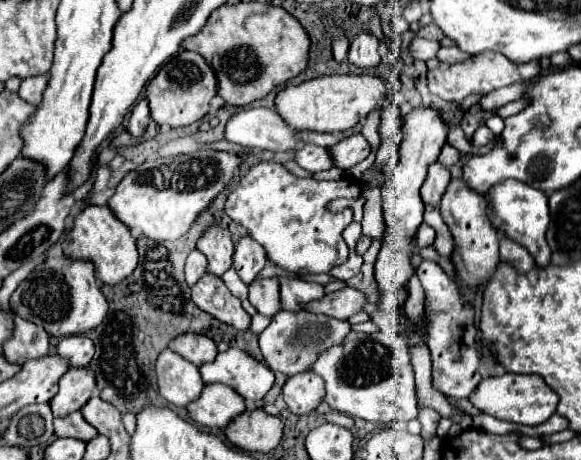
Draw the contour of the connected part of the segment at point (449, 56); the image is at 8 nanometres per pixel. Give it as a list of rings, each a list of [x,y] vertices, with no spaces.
[[[452,46],[452,48],[442,48],[442,50],[440,50],[440,54],[438,54],[438,58],[440,58],[442,62],[448,62],[448,64],[456,64],[456,62],[464,62],[464,60],[470,60],[472,56],[470,56],[468,52],[464,52],[464,50],[460,50],[458,46]]]

